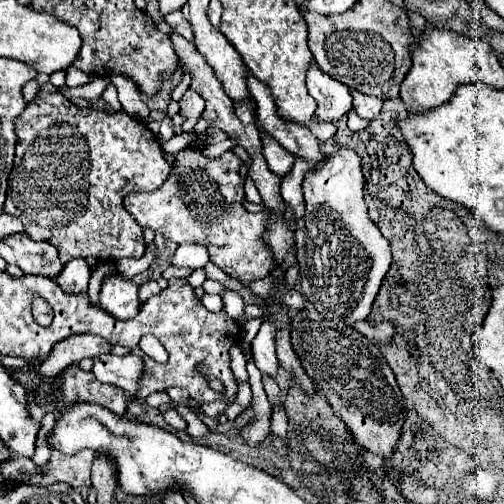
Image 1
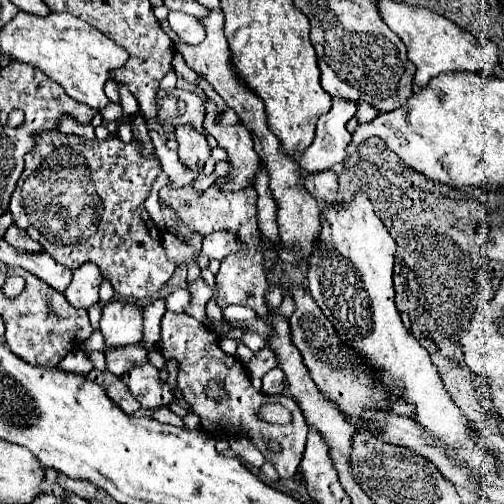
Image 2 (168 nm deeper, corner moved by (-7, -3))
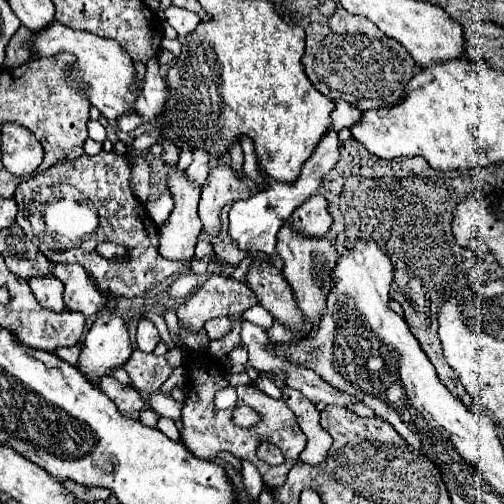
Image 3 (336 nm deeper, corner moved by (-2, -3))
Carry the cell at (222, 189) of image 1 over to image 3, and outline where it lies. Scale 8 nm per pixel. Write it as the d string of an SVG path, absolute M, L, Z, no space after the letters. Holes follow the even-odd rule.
M212 275L200 289L196 289L190 297L186 297L186 301L178 307L176 315L178 315L178 321L182 323L184 329L192 331L192 333L198 333L204 329L204 323L214 319L214 317L240 317L242 311L254 307L258 303L256 295L248 289L248 285L244 281L232 281L224 275Z

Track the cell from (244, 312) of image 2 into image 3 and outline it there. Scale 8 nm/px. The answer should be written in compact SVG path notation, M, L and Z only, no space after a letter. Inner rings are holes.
M254 305L252 309L248 309L248 311L244 311L244 315L242 315L242 319L246 319L246 321L252 321L254 325L258 325L258 327L262 327L264 331L268 331L270 327L272 327L272 323L274 323L274 317L262 307L262 305Z

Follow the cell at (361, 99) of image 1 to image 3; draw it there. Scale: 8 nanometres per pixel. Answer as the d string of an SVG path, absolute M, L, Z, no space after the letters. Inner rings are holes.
M336 101L336 107L334 107L334 111L330 113L332 129L334 129L334 131L340 131L340 129L344 129L344 127L352 127L352 123L356 123L360 115L362 115L362 111L358 111L356 107L348 105L346 101Z

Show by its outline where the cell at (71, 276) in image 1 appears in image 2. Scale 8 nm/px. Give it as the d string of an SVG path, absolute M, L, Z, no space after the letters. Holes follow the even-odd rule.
M85 263L73 271L73 281L65 289L65 297L73 307L89 309L93 303L99 301L99 285L101 285L99 267L93 263Z

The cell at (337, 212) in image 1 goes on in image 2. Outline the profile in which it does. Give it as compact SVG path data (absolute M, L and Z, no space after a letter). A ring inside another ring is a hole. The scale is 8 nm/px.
M355 193L349 203L321 207L321 215L321 231L307 263L307 285L315 303L333 323L341 339L357 349L371 367L381 371L379 381L393 389L393 397L403 397L417 405L417 423L445 445L459 449L459 459L463 459L475 473L485 475L495 471L495 455L481 449L469 437L467 417L443 389L429 353L401 323L393 303L393 263L397 245L387 227L377 219L369 197L365 193Z

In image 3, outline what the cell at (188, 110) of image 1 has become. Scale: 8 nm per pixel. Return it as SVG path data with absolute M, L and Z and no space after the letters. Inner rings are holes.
M176 167L170 169L170 181L168 181L168 187L170 187L170 193L172 193L172 199L174 199L174 211L172 215L168 217L166 225L160 227L158 231L158 251L160 255L164 255L166 259L174 259L174 261L190 261L194 257L194 245L196 245L196 237L198 233L202 231L202 223L198 219L198 199L200 199L200 193L198 189L194 189L188 179L186 179L186 171L180 171Z

